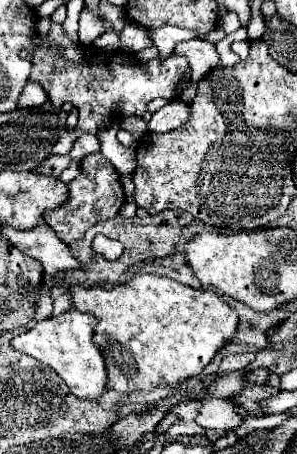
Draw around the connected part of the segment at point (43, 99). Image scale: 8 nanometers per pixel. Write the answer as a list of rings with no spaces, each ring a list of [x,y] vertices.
[[[27,83],[23,93],[19,95],[19,105],[17,107],[41,107],[47,103],[47,95],[43,93],[43,87],[39,83]]]

